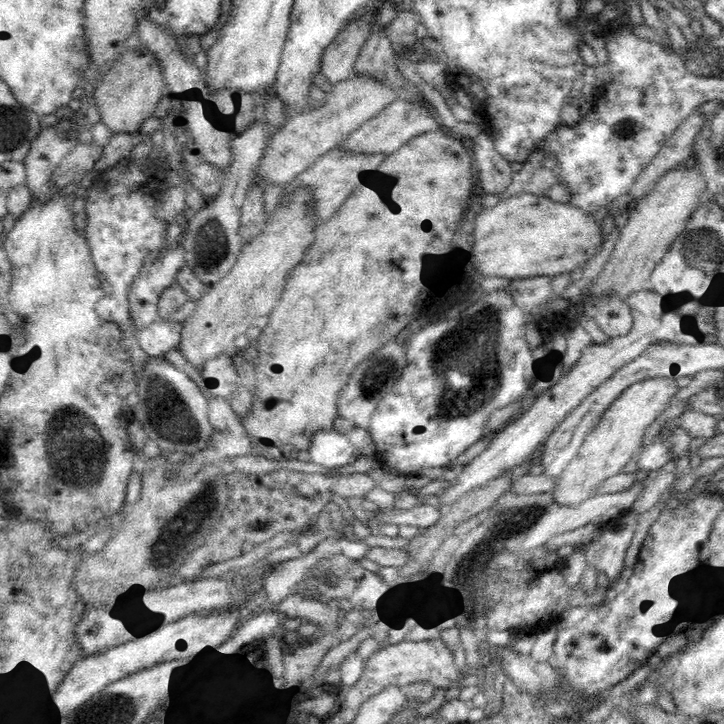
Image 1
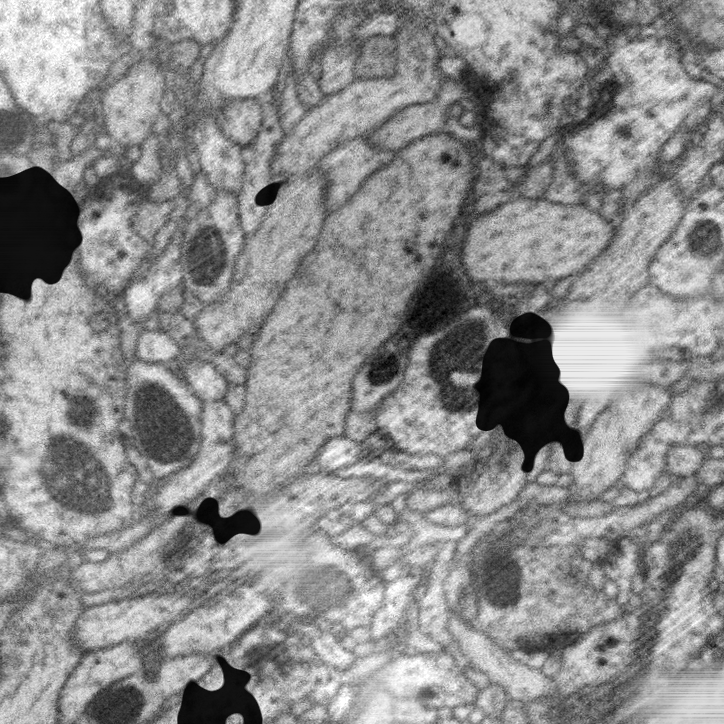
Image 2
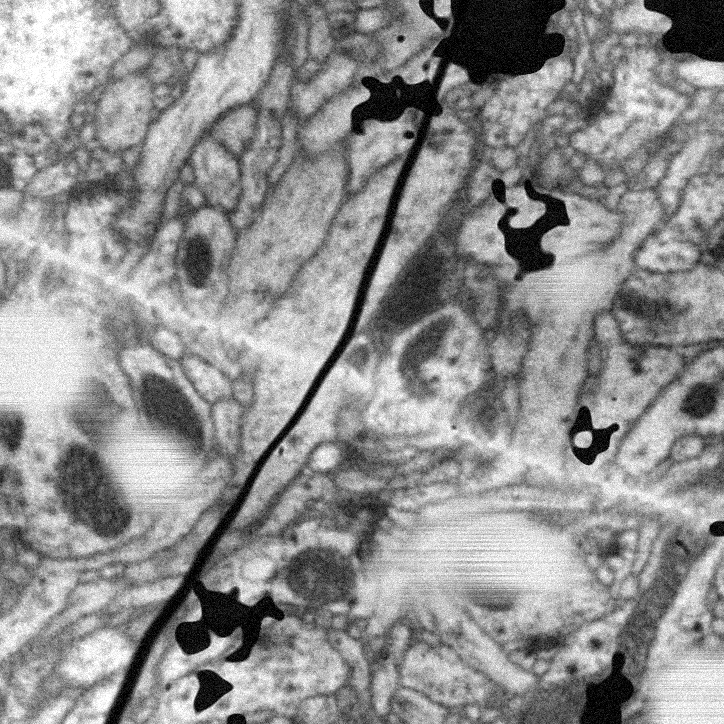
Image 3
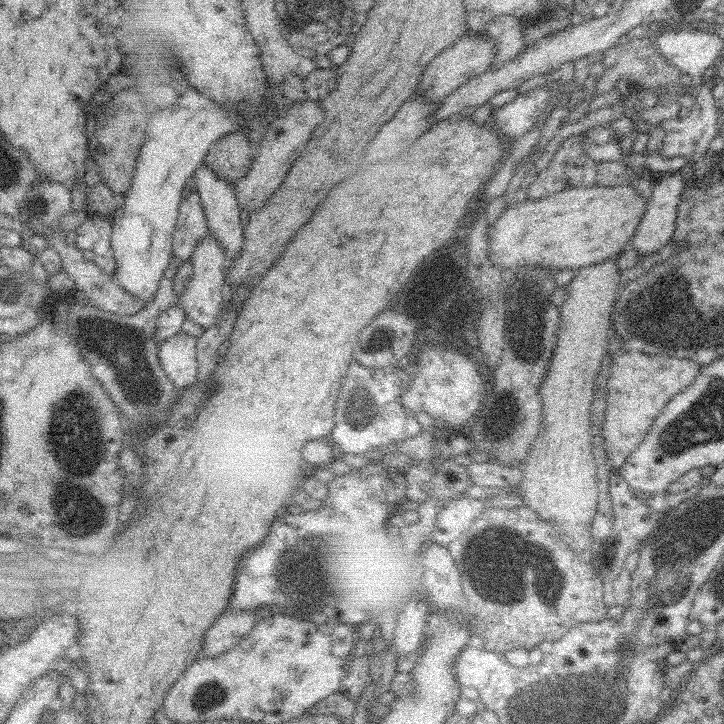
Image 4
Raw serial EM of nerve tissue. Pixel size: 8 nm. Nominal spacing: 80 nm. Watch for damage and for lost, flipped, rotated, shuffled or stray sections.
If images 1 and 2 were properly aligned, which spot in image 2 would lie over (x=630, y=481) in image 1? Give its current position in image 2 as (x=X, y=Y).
(x=623, y=504)

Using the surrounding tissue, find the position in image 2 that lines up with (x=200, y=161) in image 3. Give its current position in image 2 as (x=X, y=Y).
(x=206, y=164)

